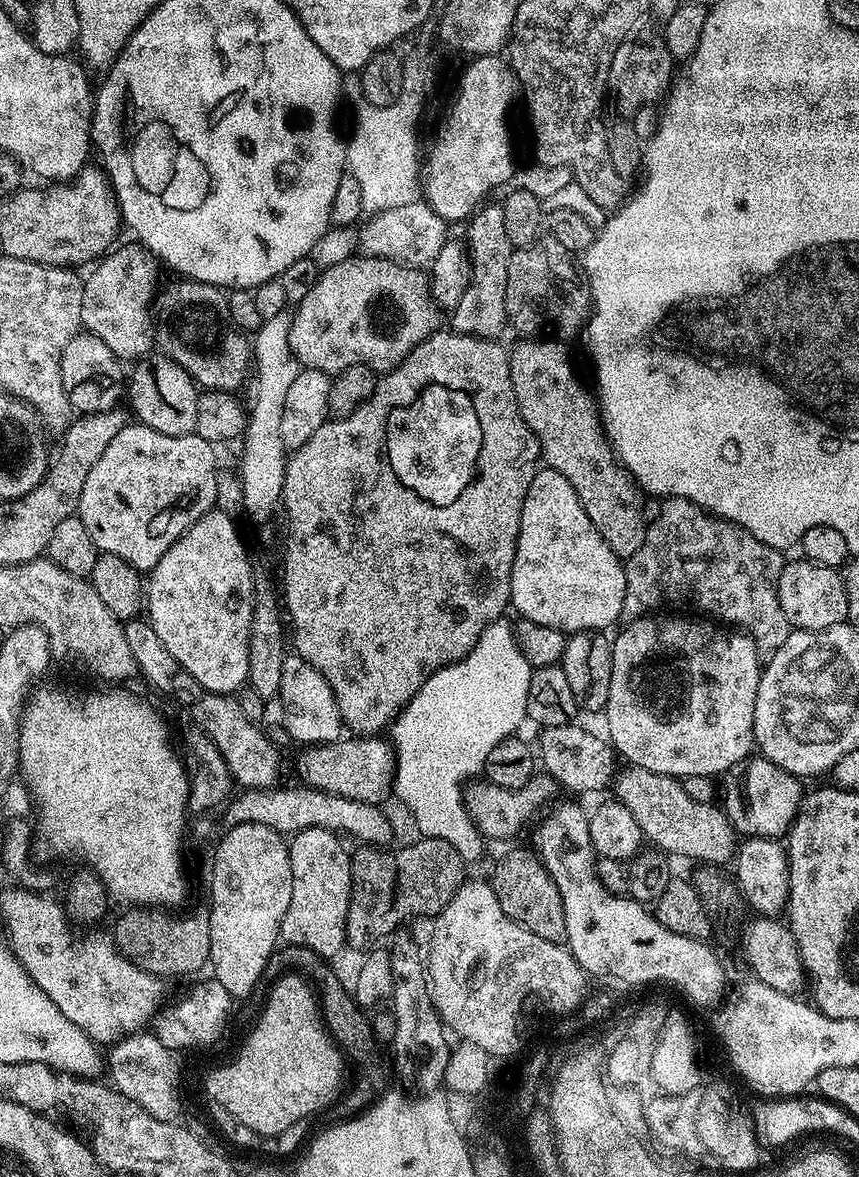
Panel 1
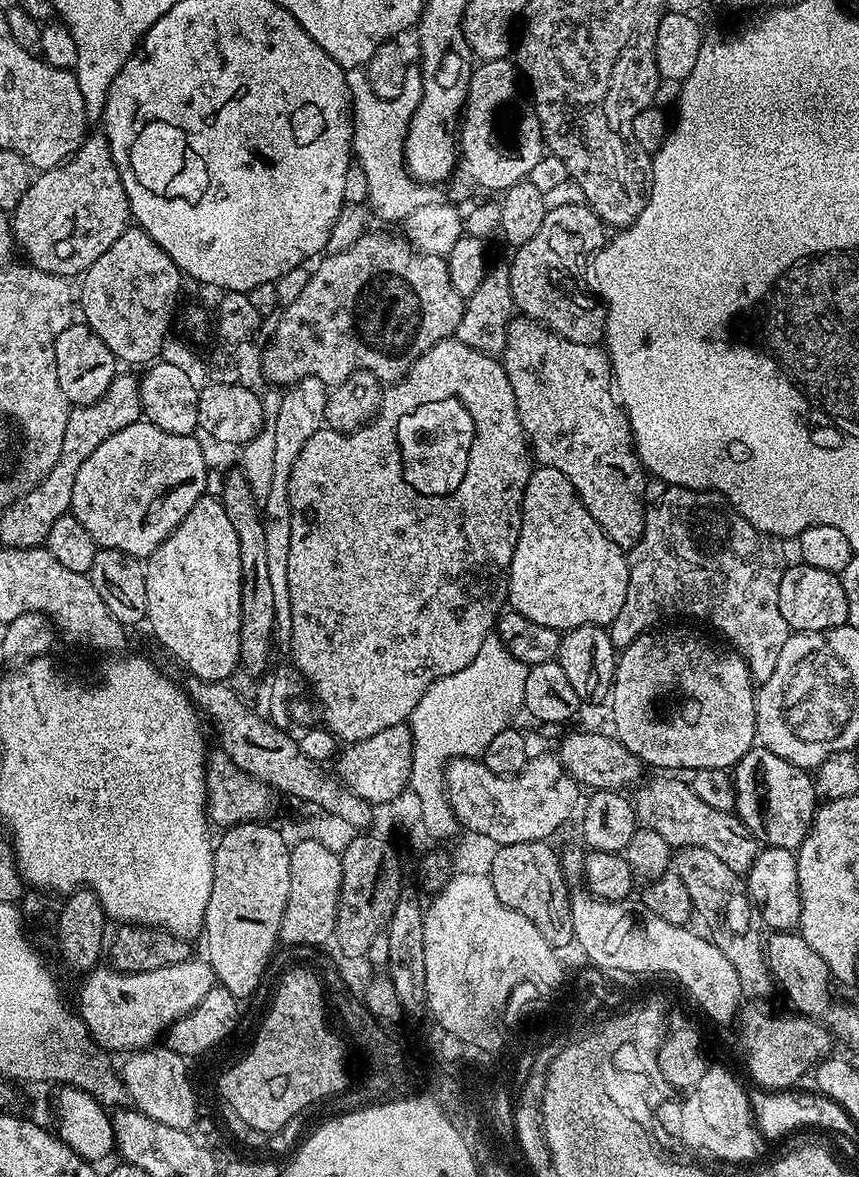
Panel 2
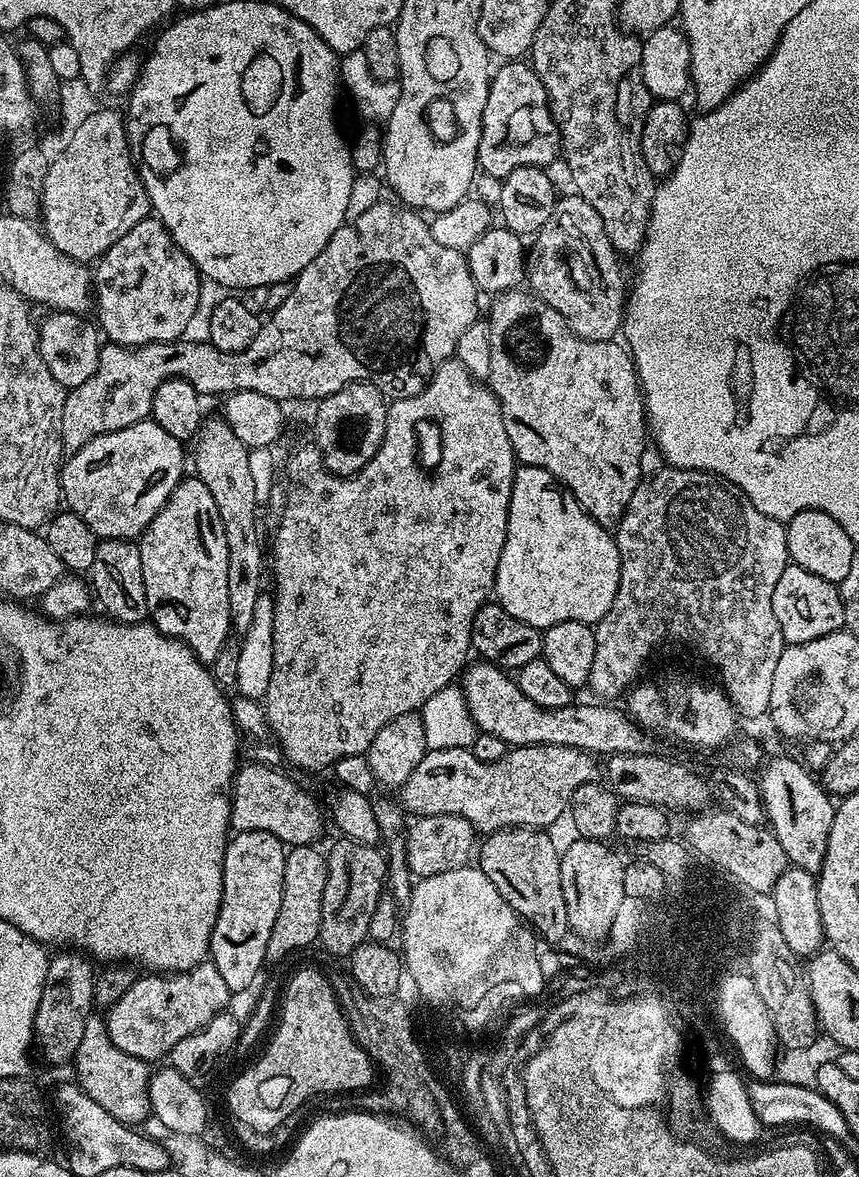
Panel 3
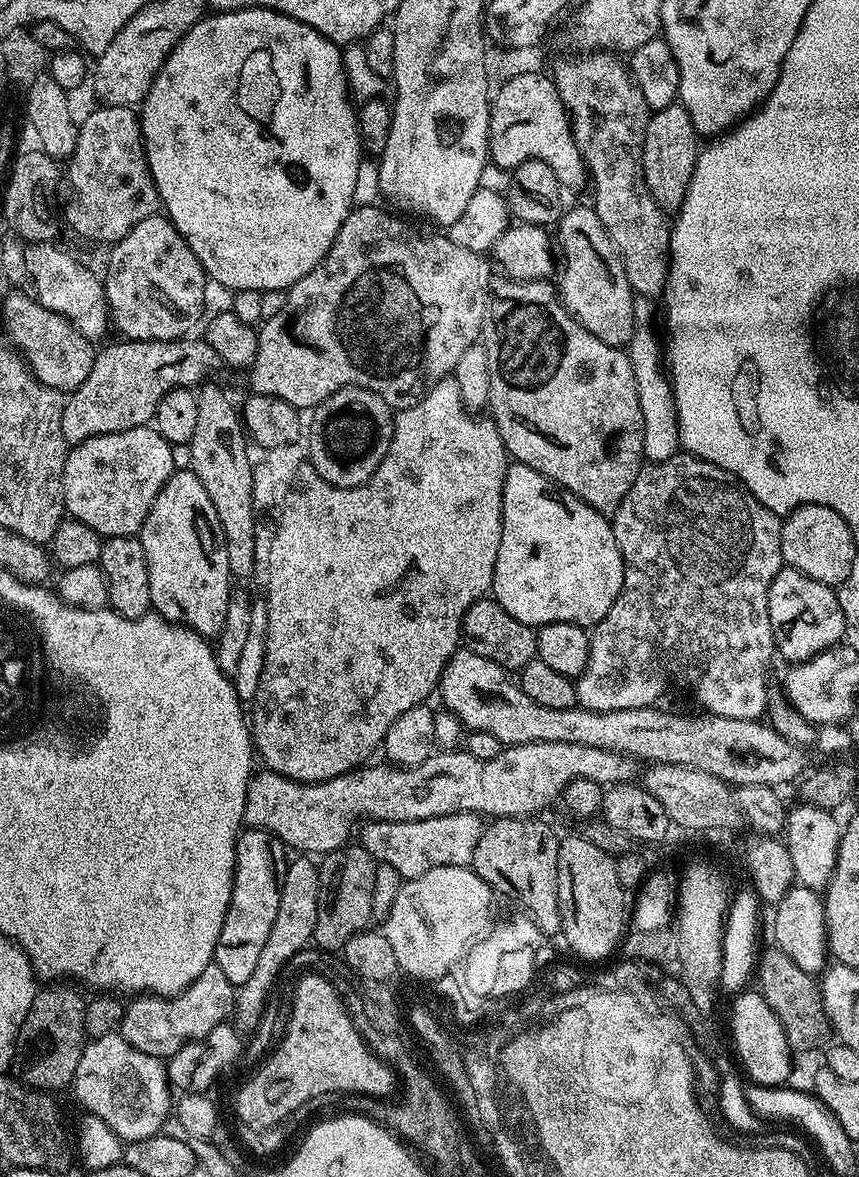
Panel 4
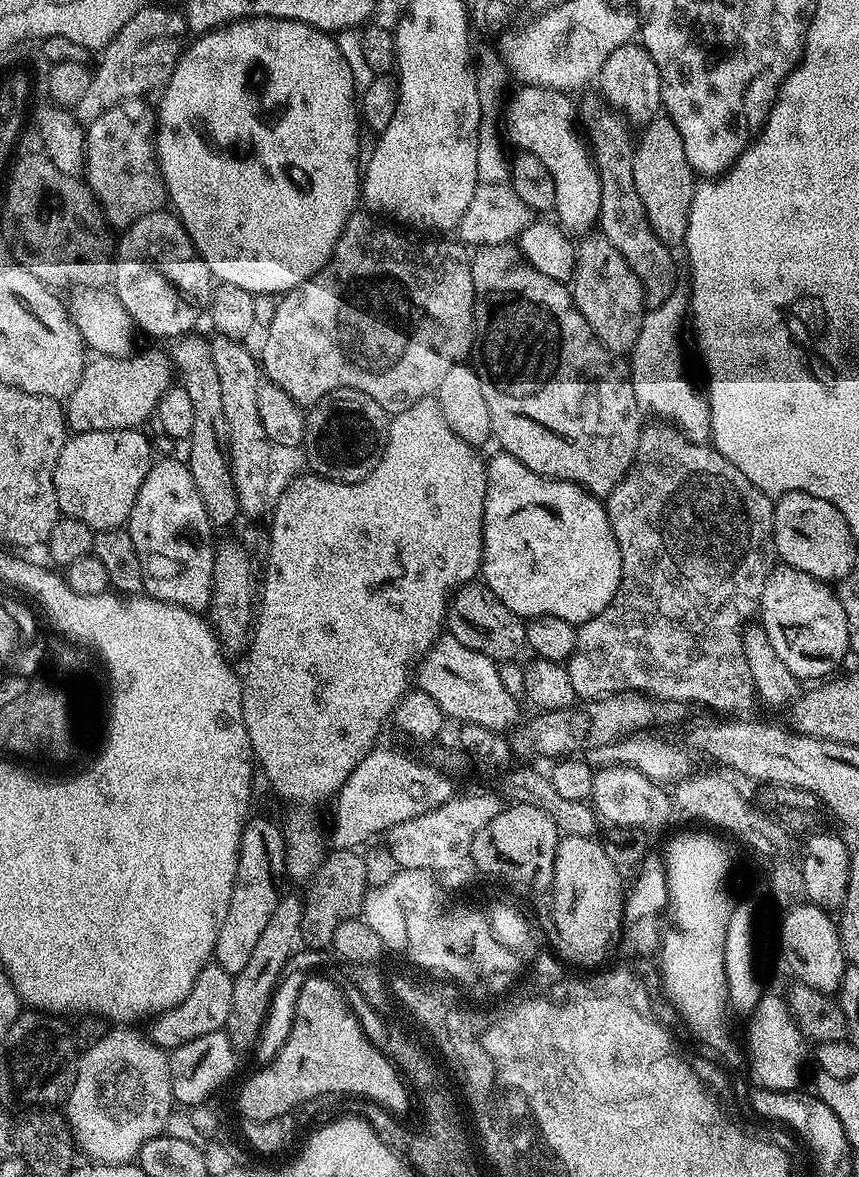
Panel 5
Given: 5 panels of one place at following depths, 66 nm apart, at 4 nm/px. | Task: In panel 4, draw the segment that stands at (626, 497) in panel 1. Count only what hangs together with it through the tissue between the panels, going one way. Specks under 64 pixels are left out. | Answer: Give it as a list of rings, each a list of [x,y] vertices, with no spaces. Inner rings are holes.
[[[501,279],[496,288],[496,300],[491,301],[490,307],[484,317],[482,329],[482,344],[488,353],[488,373],[490,386],[488,387],[488,408],[490,419],[498,426],[498,434],[504,443],[504,451],[517,464],[525,464],[547,480],[564,489],[573,492],[582,502],[586,502],[594,510],[605,514],[615,512],[616,507],[626,498],[626,490],[634,486],[640,469],[645,463],[644,454],[644,419],[642,406],[638,402],[638,386],[634,382],[634,370],[623,347],[602,342],[602,338],[594,338],[586,326],[582,326],[564,307],[557,289],[548,285],[544,280],[509,280]]]

